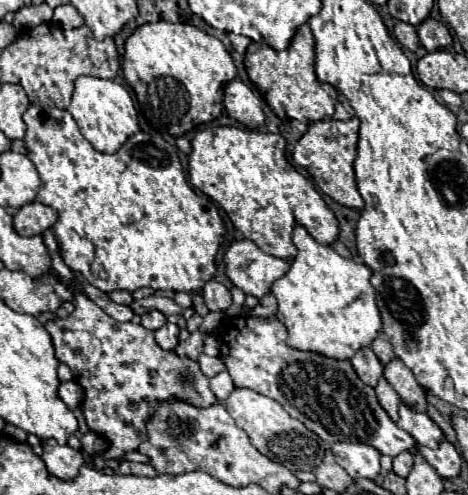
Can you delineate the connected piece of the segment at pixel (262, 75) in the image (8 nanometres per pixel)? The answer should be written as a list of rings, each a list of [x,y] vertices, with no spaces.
[[[304,23],[292,43],[284,51],[276,51],[266,43],[250,43],[244,59],[248,77],[258,91],[264,95],[270,109],[280,119],[296,119],[302,123],[314,123],[324,117],[332,117],[338,91],[332,85],[320,83],[314,73],[314,37],[310,27]]]

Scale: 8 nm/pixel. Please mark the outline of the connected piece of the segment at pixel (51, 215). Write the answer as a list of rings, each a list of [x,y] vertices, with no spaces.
[[[38,201],[26,203],[18,209],[14,215],[14,229],[22,237],[42,235],[46,229],[50,229],[56,223],[56,211],[52,207],[46,207]]]

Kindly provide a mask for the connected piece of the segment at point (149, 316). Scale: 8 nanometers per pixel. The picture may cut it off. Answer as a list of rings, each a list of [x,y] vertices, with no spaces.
[[[148,311],[148,313],[142,315],[142,325],[144,325],[146,329],[156,331],[156,329],[160,329],[164,323],[166,323],[166,319],[164,319],[164,315],[162,315],[160,311]]]

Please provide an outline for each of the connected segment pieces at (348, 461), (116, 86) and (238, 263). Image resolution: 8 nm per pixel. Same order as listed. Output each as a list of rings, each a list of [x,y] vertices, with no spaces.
[[[336,443],[332,447],[336,463],[352,477],[374,479],[380,473],[380,453],[366,443]]]
[[[78,77],[68,111],[76,119],[80,133],[86,137],[86,141],[90,141],[92,147],[100,153],[116,153],[122,147],[122,143],[138,131],[136,107],[130,93],[124,85],[110,79]]]
[[[250,239],[234,241],[224,251],[226,275],[246,295],[262,297],[270,291],[270,285],[290,269],[286,259],[260,251]]]

